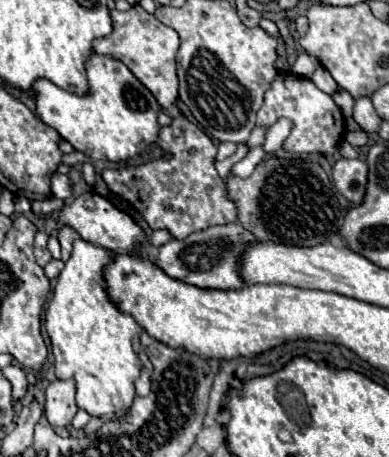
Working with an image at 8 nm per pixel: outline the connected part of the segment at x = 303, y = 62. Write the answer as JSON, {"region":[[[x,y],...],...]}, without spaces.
{"region":[[[300,52],[296,64],[292,66],[290,72],[296,74],[296,76],[302,76],[302,78],[312,78],[312,72],[316,70],[316,66],[318,66],[318,60],[314,56],[308,56],[306,52]]]}

